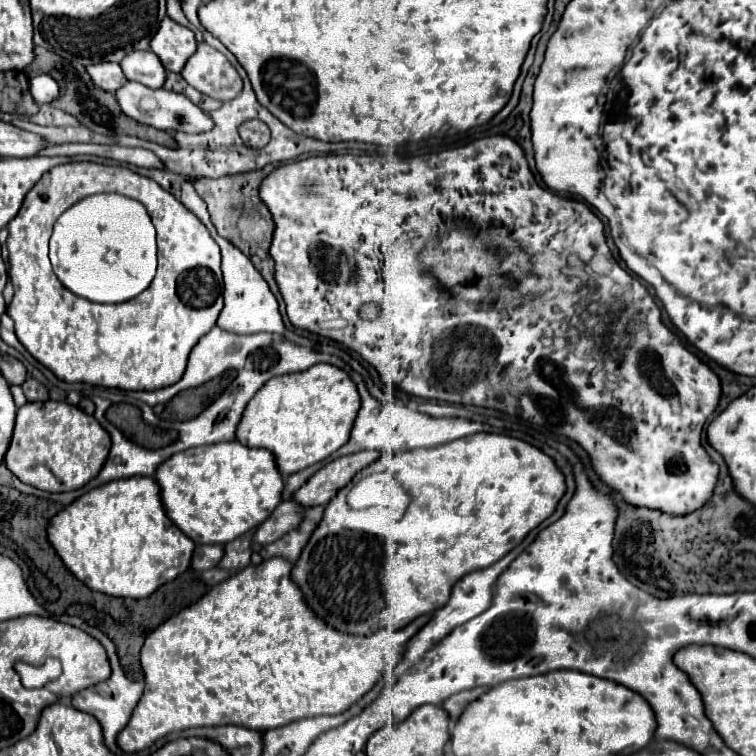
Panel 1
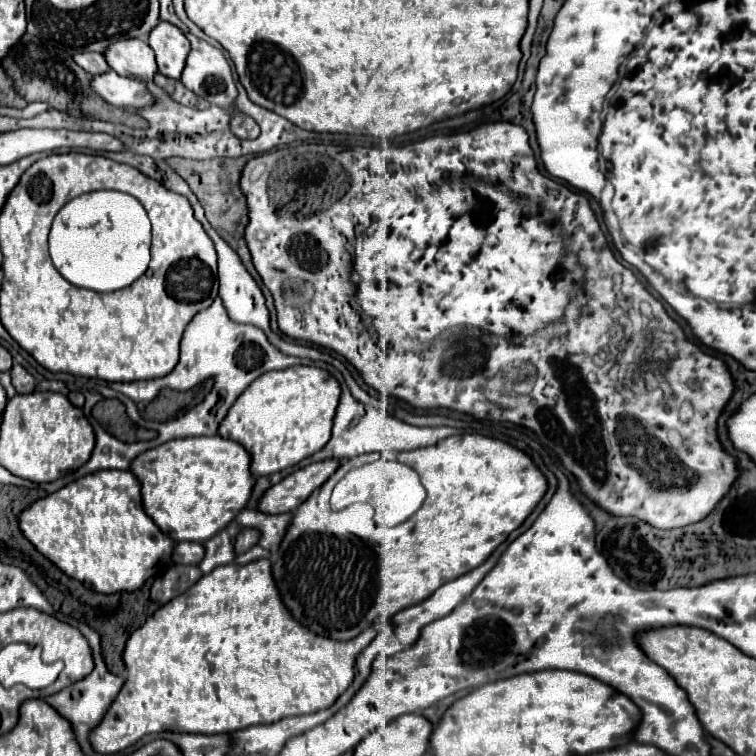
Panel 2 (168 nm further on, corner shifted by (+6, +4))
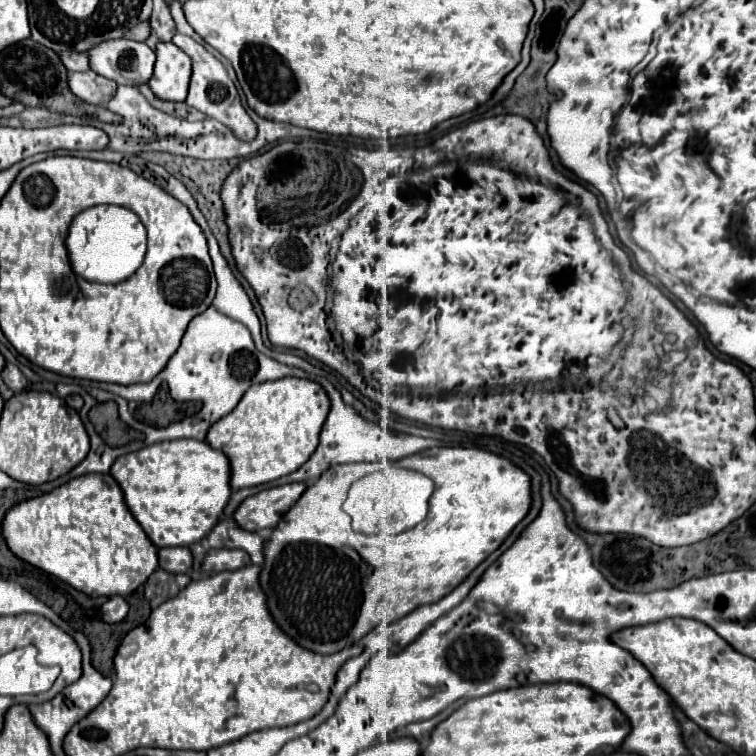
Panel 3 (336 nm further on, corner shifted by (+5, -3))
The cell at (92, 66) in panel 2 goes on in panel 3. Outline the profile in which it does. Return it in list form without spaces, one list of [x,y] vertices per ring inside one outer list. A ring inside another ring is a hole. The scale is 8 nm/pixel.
[[[66,51],[66,53],[60,53],[60,59],[66,65],[66,69],[70,69],[70,71],[88,71],[90,69],[88,57],[84,53]]]

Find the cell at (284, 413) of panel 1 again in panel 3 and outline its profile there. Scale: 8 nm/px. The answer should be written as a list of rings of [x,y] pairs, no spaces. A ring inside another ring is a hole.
[[[286,377],[286,379],[268,381],[268,383],[258,383],[258,385],[252,385],[244,393],[240,403],[228,415],[218,419],[214,423],[214,427],[208,429],[206,443],[212,449],[218,449],[228,457],[228,461],[230,461],[230,487],[234,491],[244,489],[244,487],[270,483],[278,477],[284,477],[284,475],[296,471],[302,463],[306,463],[310,459],[310,455],[314,453],[314,449],[318,445],[318,435],[320,435],[320,429],[326,421],[328,411],[330,411],[330,399],[328,399],[326,391],[310,379]]]

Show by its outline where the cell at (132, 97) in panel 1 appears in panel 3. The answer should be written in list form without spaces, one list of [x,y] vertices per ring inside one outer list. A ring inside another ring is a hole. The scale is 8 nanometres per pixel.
[[[82,71],[82,73],[68,73],[68,87],[70,91],[94,105],[106,105],[110,97],[116,93],[116,83],[110,79],[104,79],[102,75],[96,75],[94,71]]]

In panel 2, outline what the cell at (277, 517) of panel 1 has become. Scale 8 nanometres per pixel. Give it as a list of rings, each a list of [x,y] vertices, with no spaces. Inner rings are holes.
[[[245,528],[245,530],[241,530],[239,536],[237,536],[237,542],[235,542],[235,552],[237,552],[237,554],[247,552],[251,546],[255,546],[255,544],[259,542],[259,538],[261,538],[261,532],[255,530],[255,528]]]

